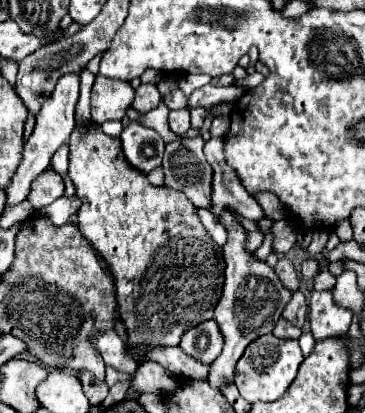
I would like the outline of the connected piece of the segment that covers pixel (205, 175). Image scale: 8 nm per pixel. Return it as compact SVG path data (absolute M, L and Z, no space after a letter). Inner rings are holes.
M202 138L166 144L162 168L168 188L184 192L198 208L208 208L212 192L212 168L204 158L202 146Z

